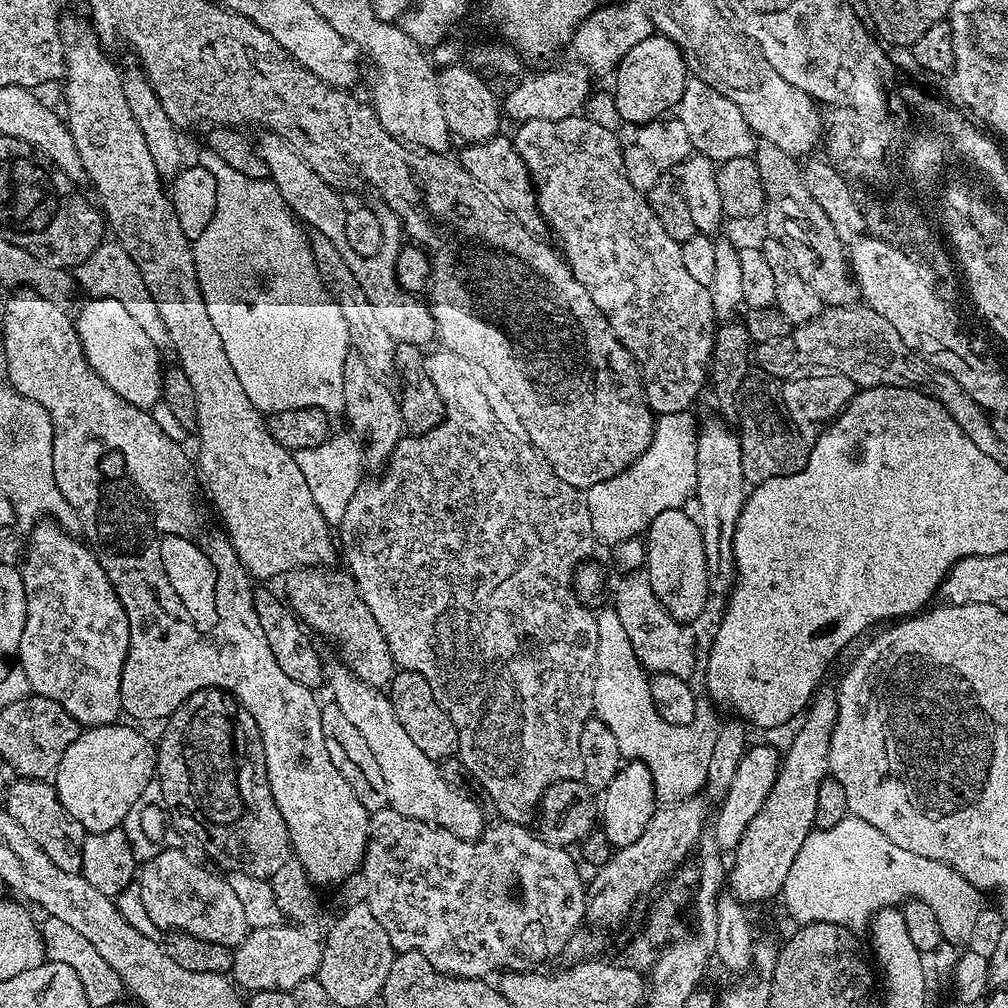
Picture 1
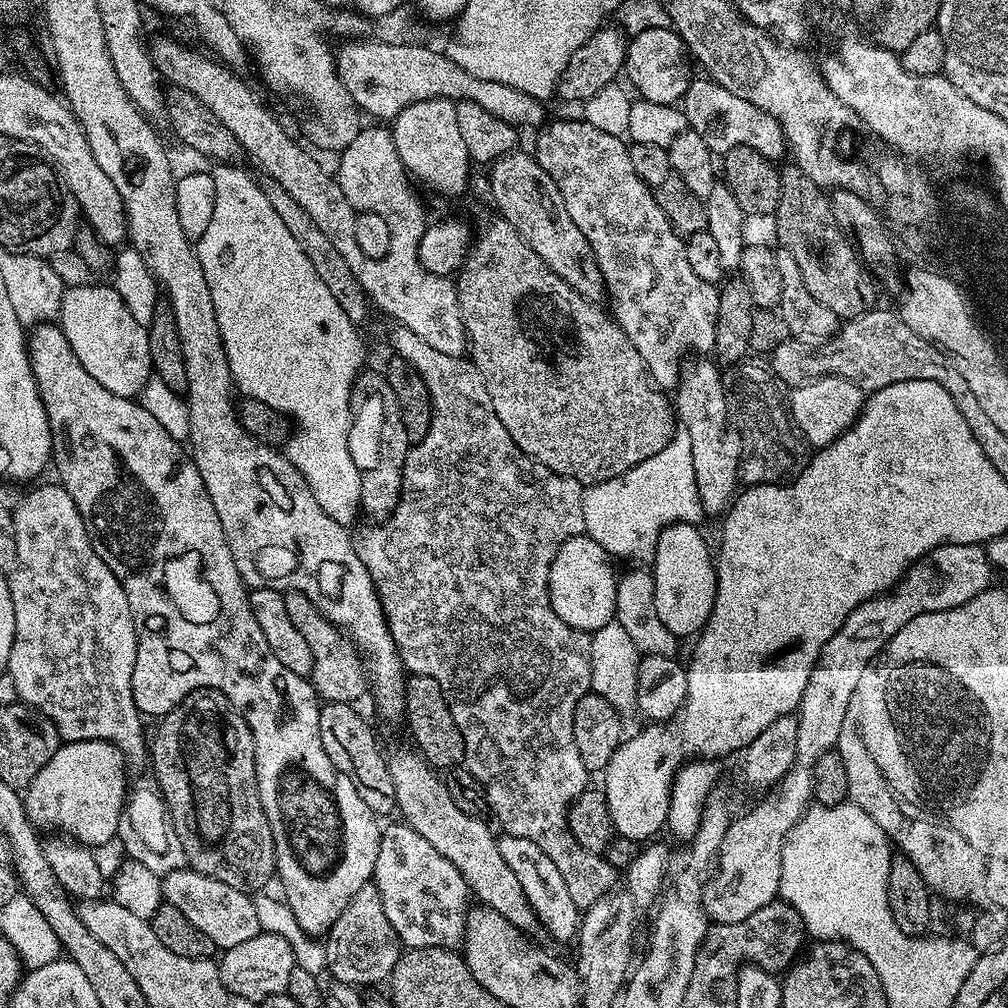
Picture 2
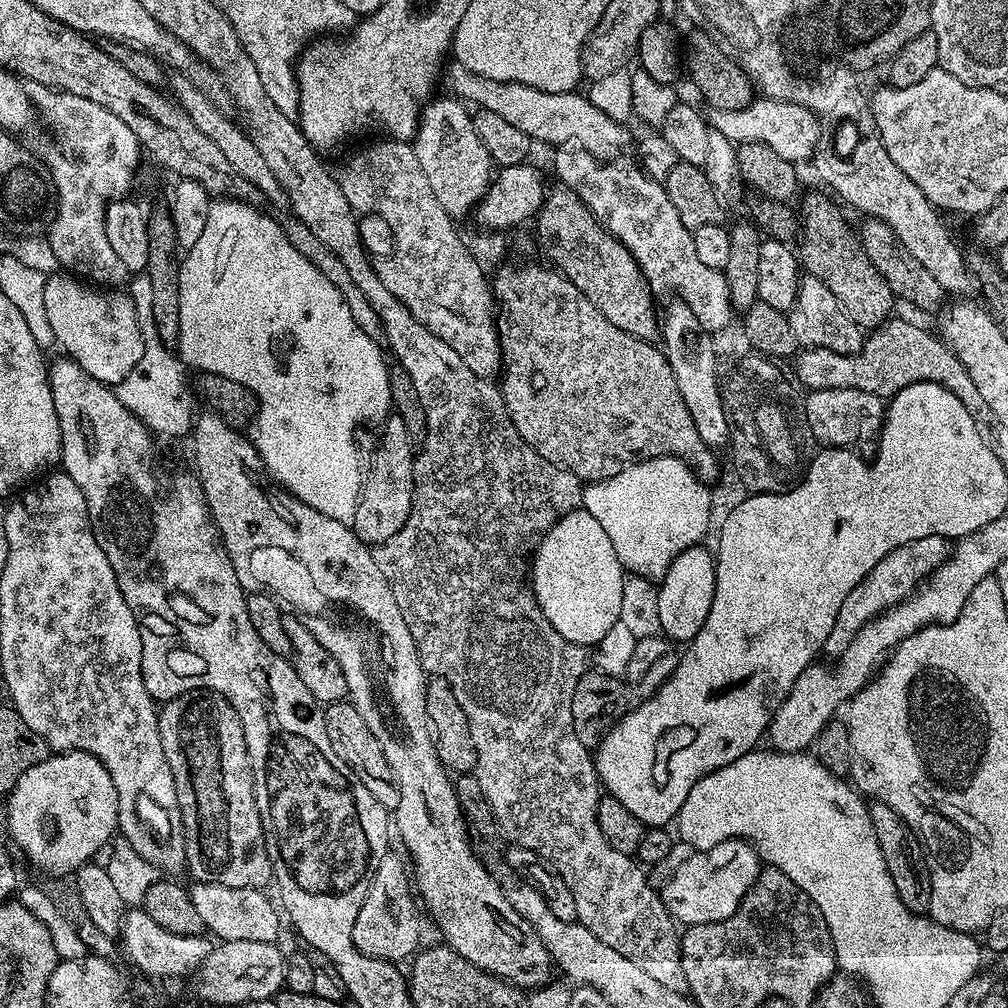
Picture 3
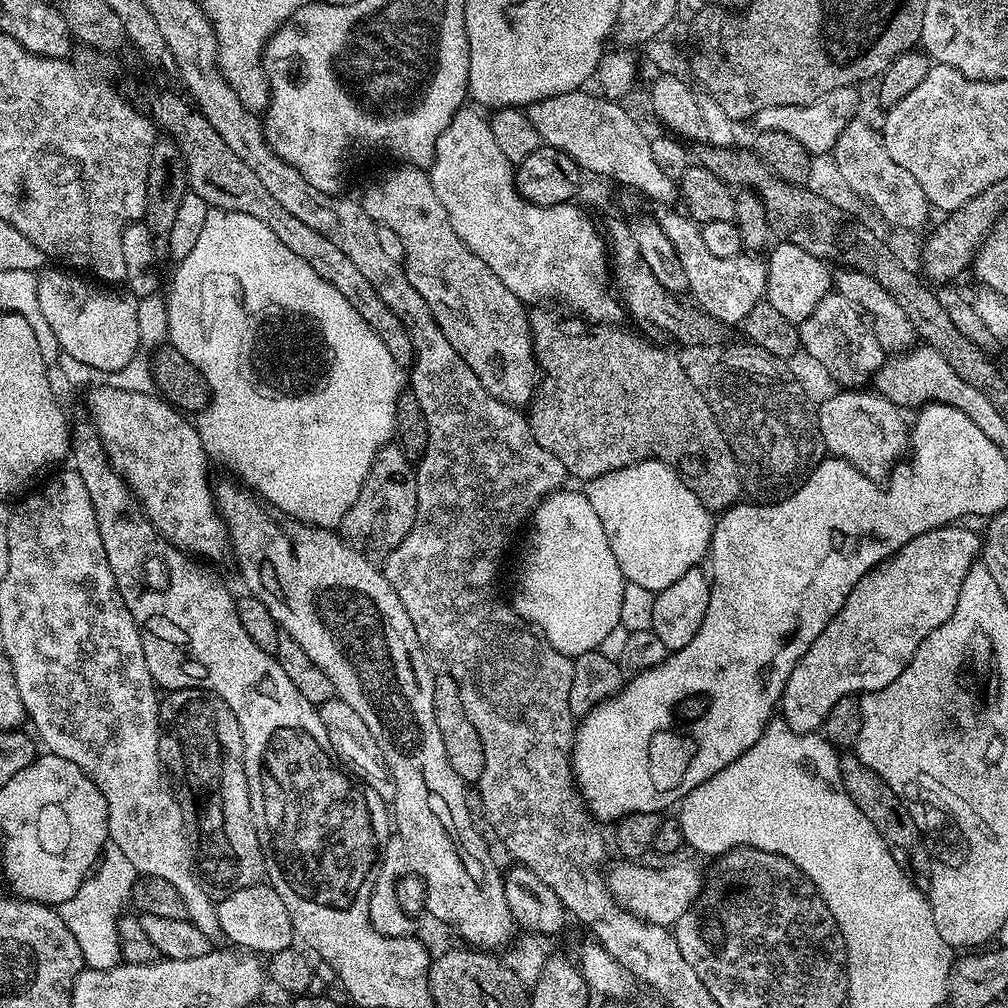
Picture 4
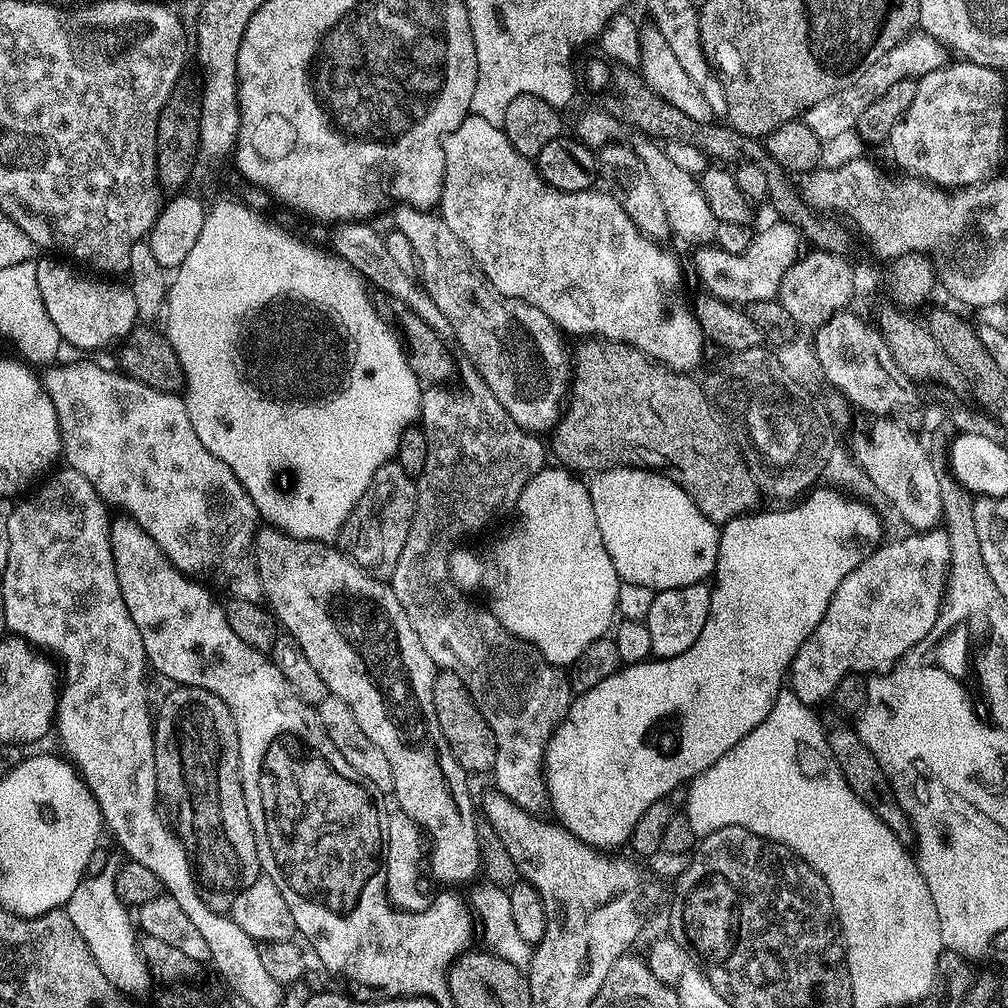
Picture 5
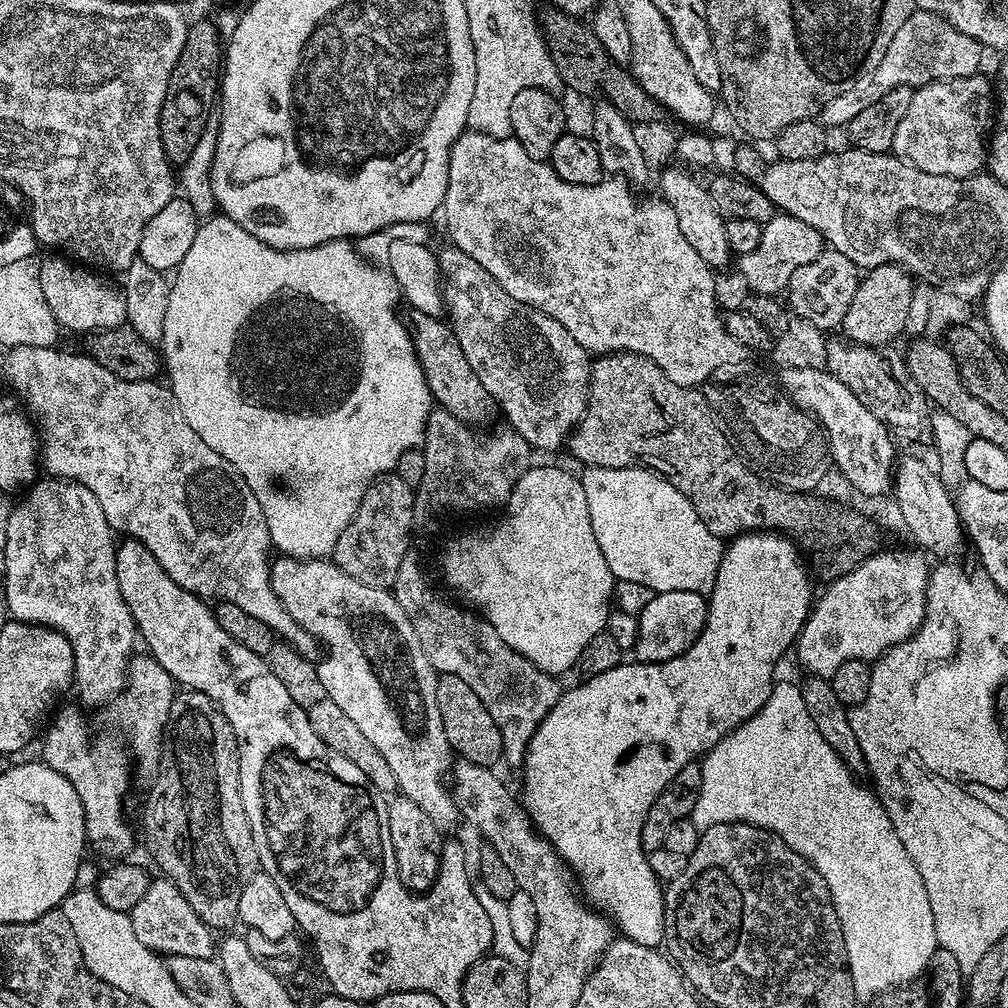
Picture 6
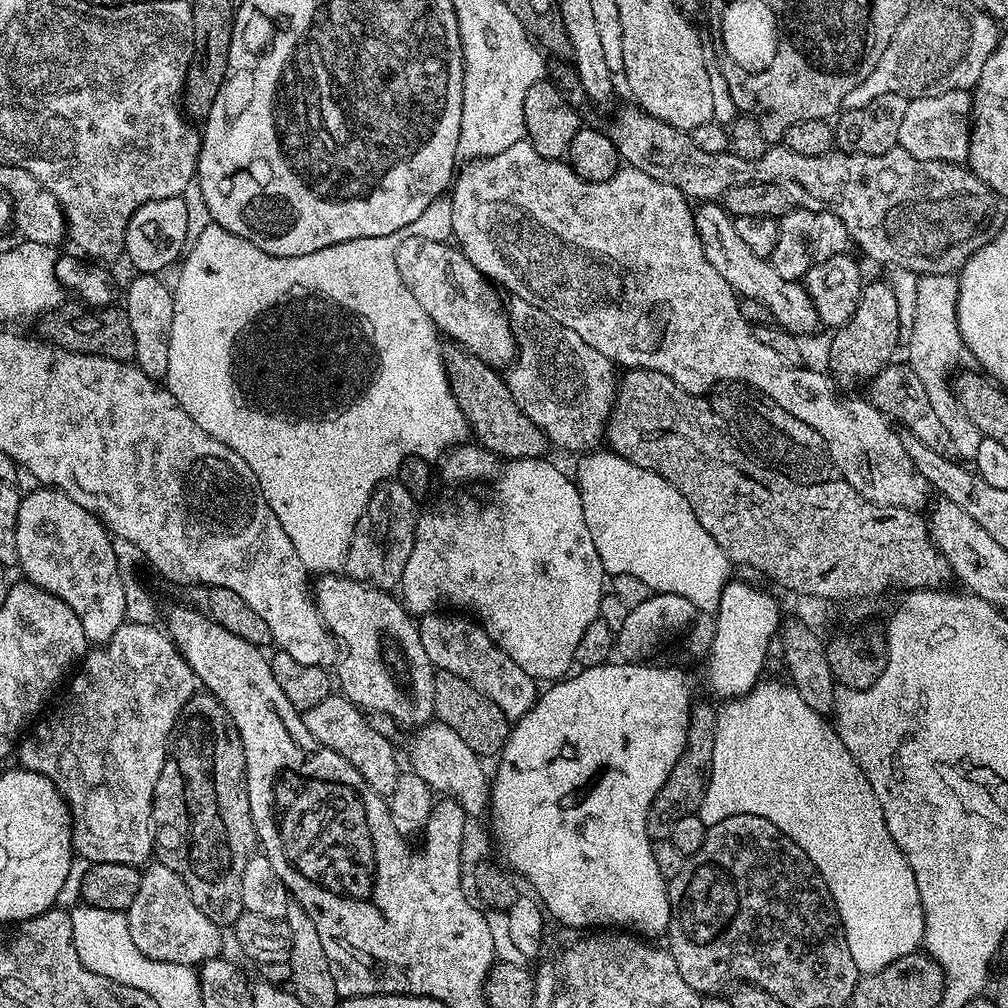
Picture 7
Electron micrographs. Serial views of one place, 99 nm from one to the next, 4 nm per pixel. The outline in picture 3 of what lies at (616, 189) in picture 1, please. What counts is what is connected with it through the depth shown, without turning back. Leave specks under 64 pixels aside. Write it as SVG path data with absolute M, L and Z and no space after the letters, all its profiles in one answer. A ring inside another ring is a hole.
M560 150L556 156L556 176L563 187L574 190L578 198L590 211L592 217L600 221L602 227L609 232L632 257L638 262L644 279L653 293L660 294L664 287L673 288L675 295L694 310L694 318L702 322L705 332L717 334L734 317L734 309L730 302L730 290L726 290L726 278L723 272L710 270L710 266L702 266L697 251L694 250L693 229L682 226L682 218L678 218L678 210L674 210L674 202L670 202L670 194L666 194L663 183L651 180L639 167L623 168L620 162L601 162L595 160L589 152L579 150Z

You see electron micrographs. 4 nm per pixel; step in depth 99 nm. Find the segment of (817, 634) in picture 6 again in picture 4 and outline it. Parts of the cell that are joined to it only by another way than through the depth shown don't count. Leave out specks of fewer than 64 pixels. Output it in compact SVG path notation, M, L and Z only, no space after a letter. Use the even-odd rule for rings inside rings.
M955 523L947 524L944 528L931 528L926 534L906 542L906 546L899 548L884 563L876 565L853 586L842 610L838 610L826 630L822 630L822 634L810 642L810 650L806 650L798 666L794 666L780 696L778 708L781 713L784 711L782 719L791 732L815 733L823 729L826 714L830 714L838 698L877 692L890 686L890 682L894 682L894 678L906 670L922 641L938 630L938 626L942 626L950 614L954 614L962 582L982 552L981 533L960 527L959 523Z

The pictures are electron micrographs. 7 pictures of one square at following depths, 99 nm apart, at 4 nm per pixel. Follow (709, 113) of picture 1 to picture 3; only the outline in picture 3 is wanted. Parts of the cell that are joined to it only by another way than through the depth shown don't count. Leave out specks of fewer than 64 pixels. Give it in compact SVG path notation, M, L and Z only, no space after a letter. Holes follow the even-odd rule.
M756 98L751 104L742 106L738 110L715 109L710 116L711 131L722 134L733 144L746 142L762 142L775 150L781 158L793 162L808 160L817 155L822 125L815 112L806 106L793 104L790 100L777 100L775 98Z

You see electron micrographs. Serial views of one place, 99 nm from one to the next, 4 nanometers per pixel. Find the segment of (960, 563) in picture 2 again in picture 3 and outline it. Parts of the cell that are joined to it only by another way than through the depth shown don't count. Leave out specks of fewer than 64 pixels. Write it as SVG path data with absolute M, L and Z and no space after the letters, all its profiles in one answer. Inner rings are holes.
M938 534L914 538L914 542L906 542L906 546L890 550L890 554L886 554L886 558L882 558L882 562L878 562L878 566L874 566L874 570L870 570L870 574L866 574L866 578L862 578L862 582L858 582L854 590L850 590L850 594L846 594L846 599L842 601L842 610L838 610L838 618L834 618L834 630L824 643L824 652L832 655L832 658L839 657L846 646L850 646L856 631L863 624L869 624L880 613L908 599L927 577L948 561L952 550L949 537ZM727 840L718 842L718 846L710 846L703 850L693 851L676 868L676 873L668 880L668 885L662 888L662 899L666 910L672 915L677 925L709 924L722 922L730 918L740 908L742 898L752 889L754 882L762 871L762 857L746 840Z

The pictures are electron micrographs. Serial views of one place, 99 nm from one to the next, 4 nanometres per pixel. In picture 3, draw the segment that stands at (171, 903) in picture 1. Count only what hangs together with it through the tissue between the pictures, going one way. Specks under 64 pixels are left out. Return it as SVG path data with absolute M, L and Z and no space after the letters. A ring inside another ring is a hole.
M199 882L193 883L190 891L192 901L198 914L202 917L205 929L217 941L233 940L234 942L270 942L274 944L281 939L279 936L282 912L274 900L274 905L272 905L267 891L259 888L235 888L234 886Z

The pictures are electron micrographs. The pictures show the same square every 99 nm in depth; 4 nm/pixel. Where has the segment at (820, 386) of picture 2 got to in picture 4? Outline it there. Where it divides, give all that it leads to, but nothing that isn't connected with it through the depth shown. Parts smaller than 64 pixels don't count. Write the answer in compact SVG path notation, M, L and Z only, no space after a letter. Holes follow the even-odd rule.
M875 390L836 391L840 392L826 397L820 409L817 407L814 412L825 449L835 459L853 464L866 478L887 481L894 465L905 455L910 444L910 424L904 421L905 413Z

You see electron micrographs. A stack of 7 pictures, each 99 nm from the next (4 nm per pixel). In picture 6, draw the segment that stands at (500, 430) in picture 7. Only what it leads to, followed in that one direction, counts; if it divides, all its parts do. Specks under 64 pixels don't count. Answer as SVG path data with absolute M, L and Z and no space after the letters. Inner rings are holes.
M415 310L407 314L412 345L422 366L422 374L426 378L428 389L432 391L433 401L450 414L454 414L454 418L467 424L487 425L484 423L491 418L492 412L497 411L496 402L486 390L486 386L478 382L478 374L474 374L470 362L466 362L466 354L462 354L462 346L458 346L458 338L452 332L451 323L445 322L440 316L427 316Z

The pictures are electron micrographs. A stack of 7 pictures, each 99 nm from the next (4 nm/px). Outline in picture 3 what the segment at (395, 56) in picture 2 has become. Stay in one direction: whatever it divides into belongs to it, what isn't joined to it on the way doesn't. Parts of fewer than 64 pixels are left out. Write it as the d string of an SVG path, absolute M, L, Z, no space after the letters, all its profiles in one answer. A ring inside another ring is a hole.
M455 60L445 67L444 84L453 91L451 93L455 97L469 105L477 104L477 109L500 115L504 121L525 132L534 142L540 143L541 140L544 144L575 146L579 151L589 152L595 160L601 162L619 161L620 155L627 148L629 151L630 140L628 144L628 132L624 129L627 127L615 120L599 103L589 100L587 95L580 93L579 96L579 91L548 92L521 83L496 82L474 74Z

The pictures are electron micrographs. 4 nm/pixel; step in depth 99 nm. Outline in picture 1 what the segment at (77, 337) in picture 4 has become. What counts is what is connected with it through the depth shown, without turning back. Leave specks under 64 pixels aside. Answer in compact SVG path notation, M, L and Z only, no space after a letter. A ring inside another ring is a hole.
M98 297L89 299L87 303L82 305L80 313L75 313L74 316L78 338L82 342L82 350L86 354L86 362L90 362L94 374L98 374L102 378L102 382L106 382L106 386L110 386L110 390L114 390L114 394L118 394L118 398L126 398L126 402L130 402L134 406L151 410L162 400L164 368L162 363L160 364L158 344L152 341L149 335L138 326L137 320L133 319L133 315L117 299Z

